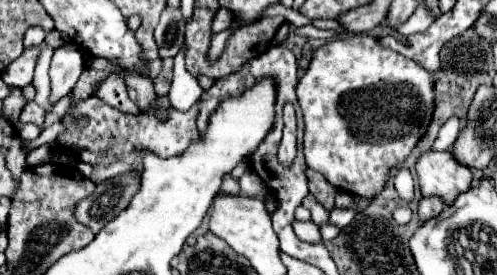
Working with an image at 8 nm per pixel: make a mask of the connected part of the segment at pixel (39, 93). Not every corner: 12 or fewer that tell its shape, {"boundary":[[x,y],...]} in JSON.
{"boundary":[[43,44],[33,78],[35,102],[47,112],[49,64],[55,48]]}

